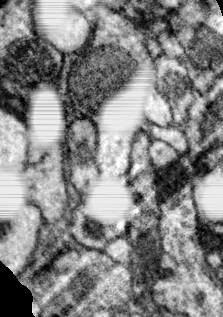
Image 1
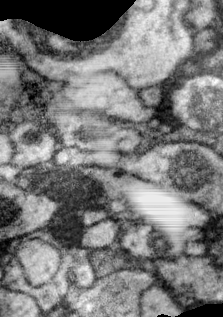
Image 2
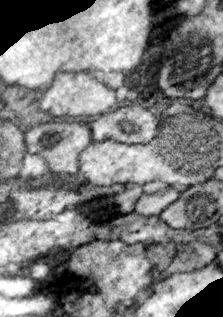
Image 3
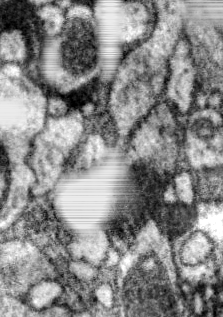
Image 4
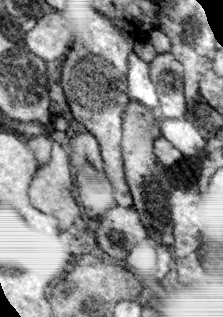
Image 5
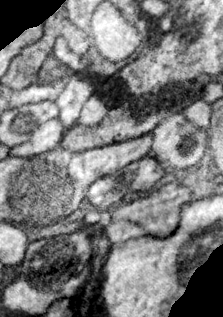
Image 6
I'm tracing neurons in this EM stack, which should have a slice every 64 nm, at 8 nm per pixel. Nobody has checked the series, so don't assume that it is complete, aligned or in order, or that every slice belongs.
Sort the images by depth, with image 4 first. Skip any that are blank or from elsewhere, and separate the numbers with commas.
4, 2, 5, 6, 1, 3

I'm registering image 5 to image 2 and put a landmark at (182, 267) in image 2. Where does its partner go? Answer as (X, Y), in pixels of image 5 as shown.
(185, 52)

